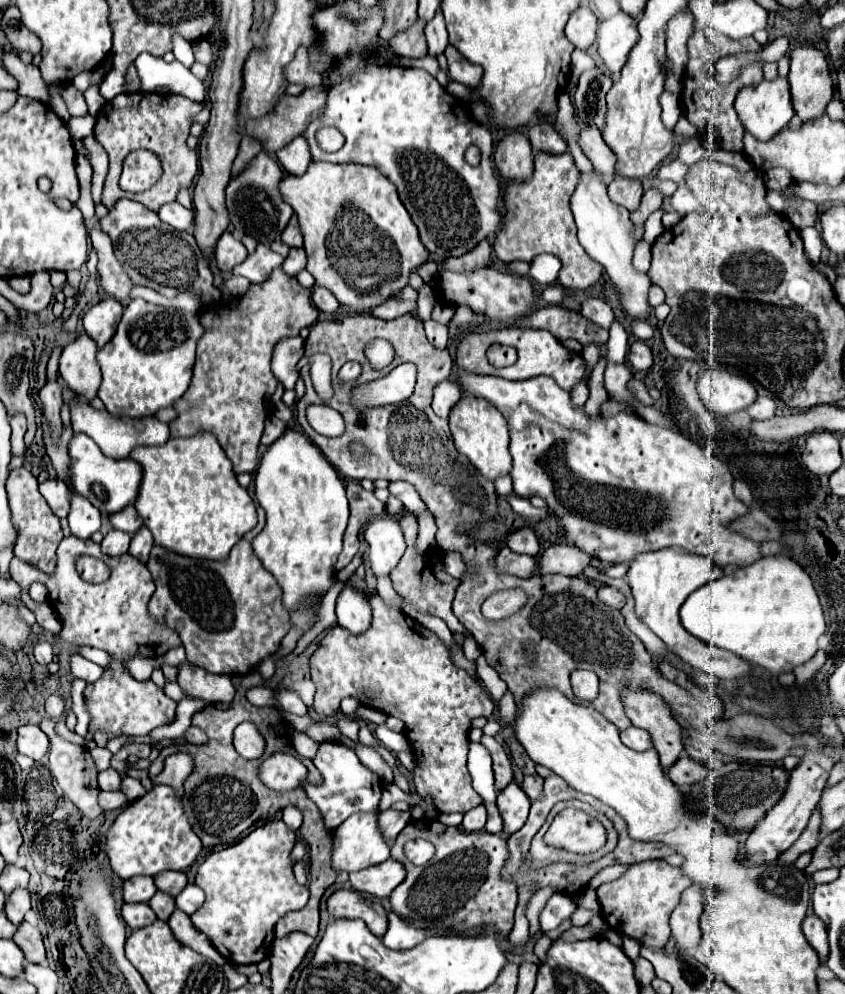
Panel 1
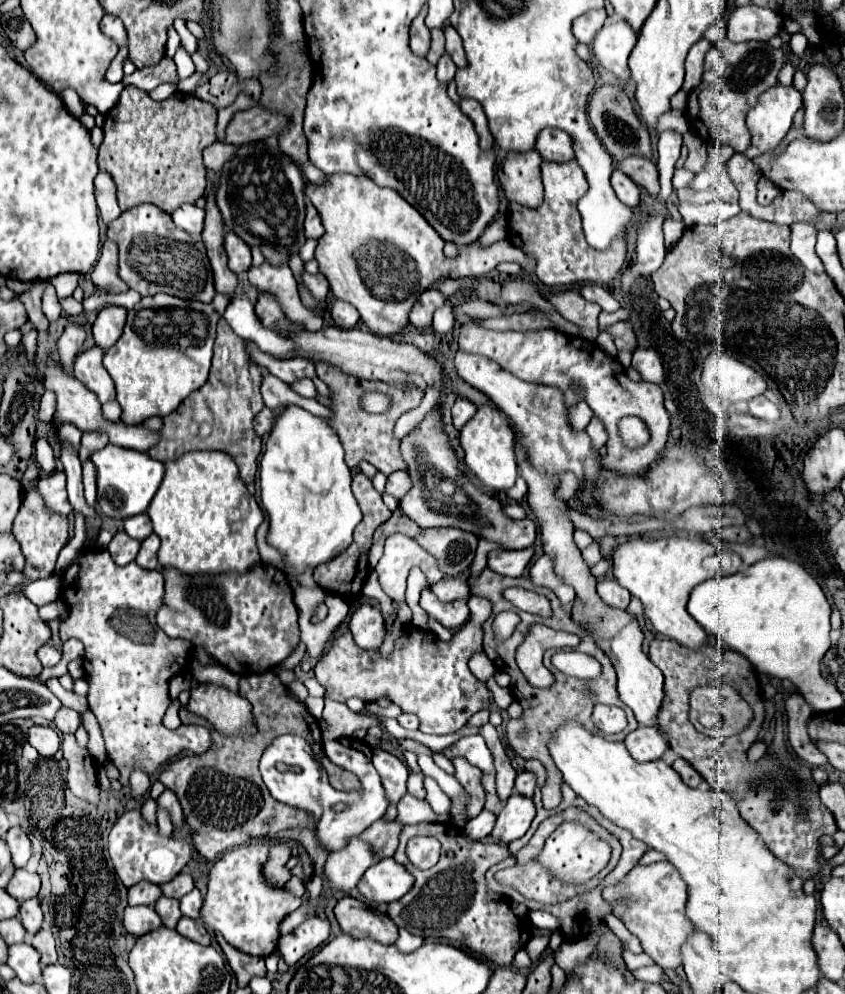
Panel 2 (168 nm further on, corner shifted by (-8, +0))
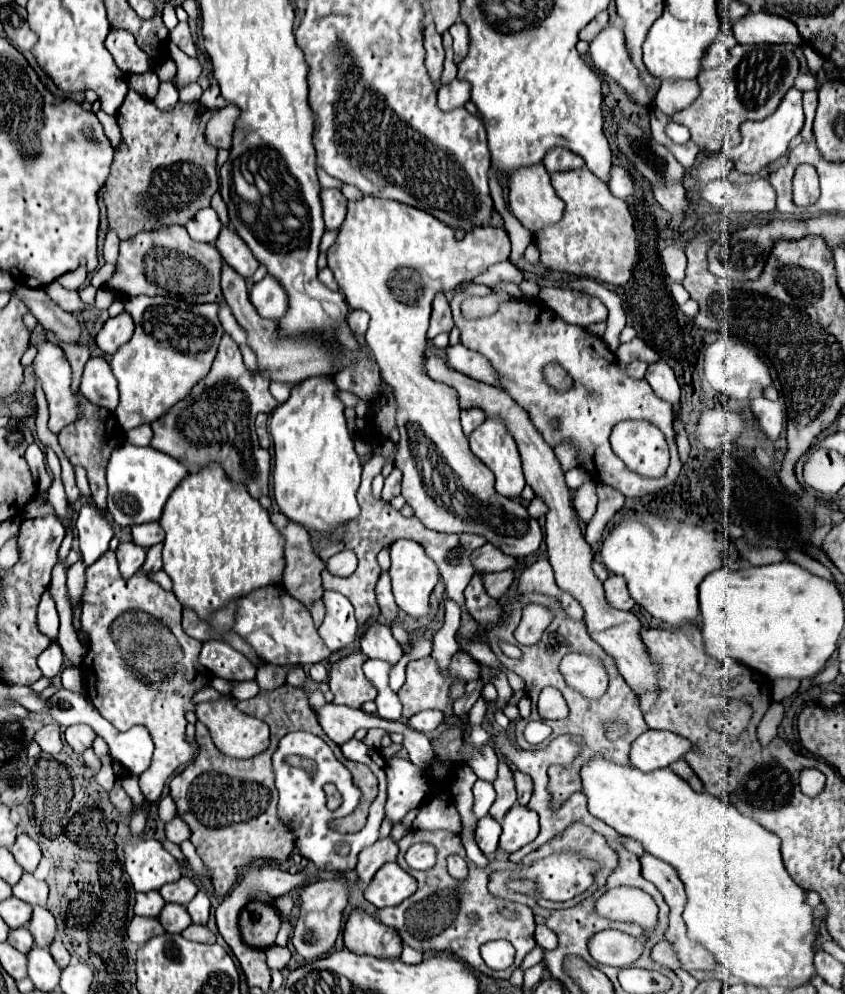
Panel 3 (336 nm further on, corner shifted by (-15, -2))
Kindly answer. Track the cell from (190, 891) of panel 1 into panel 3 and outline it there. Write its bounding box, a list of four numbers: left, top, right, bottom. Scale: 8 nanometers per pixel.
[188,891,210,925]

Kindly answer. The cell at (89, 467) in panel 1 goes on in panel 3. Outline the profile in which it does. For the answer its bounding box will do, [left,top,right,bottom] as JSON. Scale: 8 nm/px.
[108,443,188,527]

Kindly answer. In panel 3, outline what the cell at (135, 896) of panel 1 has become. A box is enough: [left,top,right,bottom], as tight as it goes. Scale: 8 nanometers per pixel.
[134,891,166,917]

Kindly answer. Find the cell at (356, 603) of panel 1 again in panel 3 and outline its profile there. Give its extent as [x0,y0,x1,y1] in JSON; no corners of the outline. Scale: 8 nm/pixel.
[360,623,404,665]

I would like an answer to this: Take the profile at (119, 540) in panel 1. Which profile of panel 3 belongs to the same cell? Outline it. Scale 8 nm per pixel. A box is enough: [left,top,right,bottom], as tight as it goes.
[116,543,146,579]

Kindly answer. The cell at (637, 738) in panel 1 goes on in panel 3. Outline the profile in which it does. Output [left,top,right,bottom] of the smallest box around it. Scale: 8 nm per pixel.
[630,731,692,773]

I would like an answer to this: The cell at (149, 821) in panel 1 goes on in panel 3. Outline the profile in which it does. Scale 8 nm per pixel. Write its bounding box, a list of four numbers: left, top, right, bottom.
[124,839,180,891]

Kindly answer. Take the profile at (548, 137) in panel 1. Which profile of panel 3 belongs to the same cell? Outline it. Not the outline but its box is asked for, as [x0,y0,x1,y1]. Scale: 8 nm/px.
[544,149,584,173]

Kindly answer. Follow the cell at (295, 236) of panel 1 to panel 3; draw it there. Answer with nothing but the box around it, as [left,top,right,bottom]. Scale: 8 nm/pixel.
[322,189,348,229]

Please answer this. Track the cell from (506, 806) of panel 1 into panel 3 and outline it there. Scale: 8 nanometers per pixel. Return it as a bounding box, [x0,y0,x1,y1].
[500,805,538,853]

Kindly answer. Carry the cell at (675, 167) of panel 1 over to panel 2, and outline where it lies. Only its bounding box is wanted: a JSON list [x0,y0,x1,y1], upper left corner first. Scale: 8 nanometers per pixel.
[673,169,693,189]

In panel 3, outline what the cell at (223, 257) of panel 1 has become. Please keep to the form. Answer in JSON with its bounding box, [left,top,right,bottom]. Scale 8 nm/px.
[216,229,258,277]

